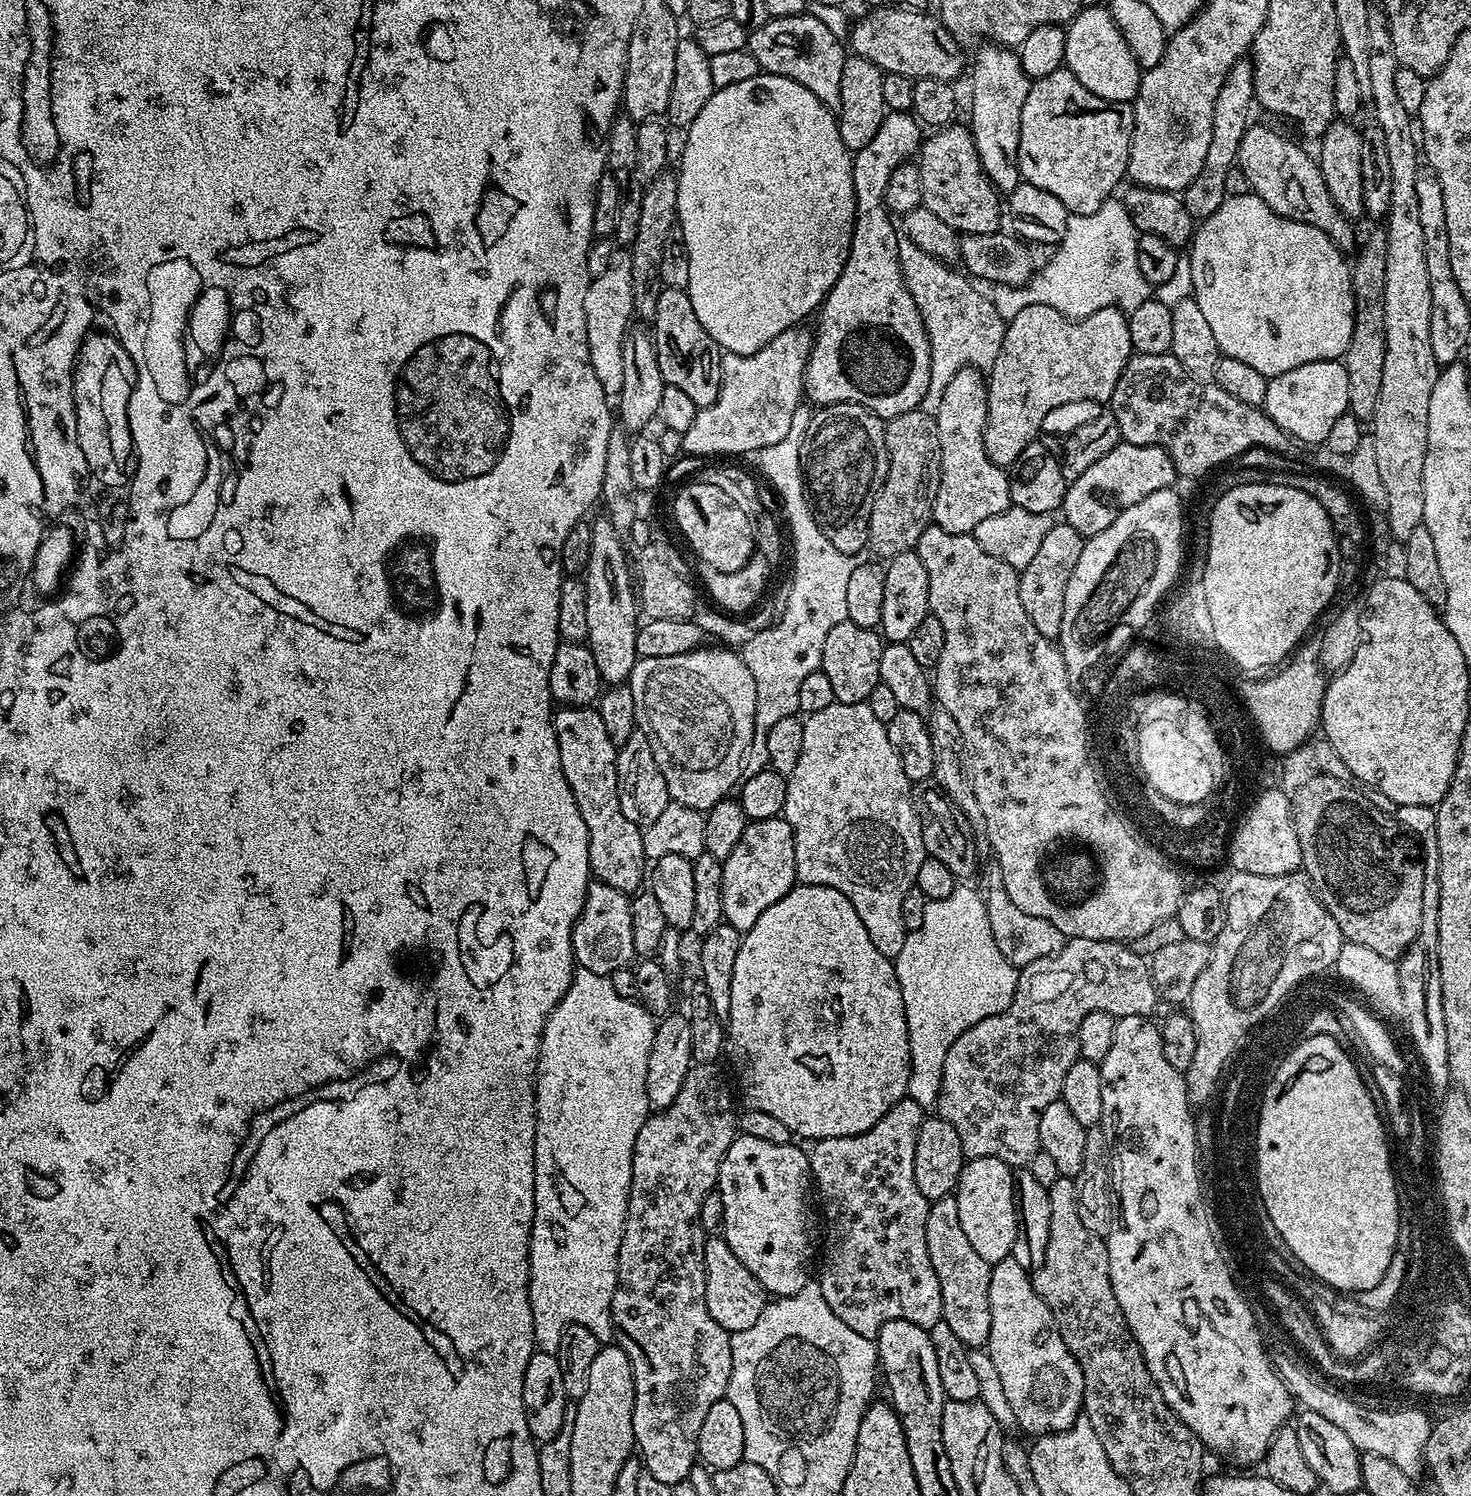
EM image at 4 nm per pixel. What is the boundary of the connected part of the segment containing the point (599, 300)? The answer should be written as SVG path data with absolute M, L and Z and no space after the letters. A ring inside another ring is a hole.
M616 250L613 251L607 270L589 279L584 303L590 366L594 366L594 375L598 377L598 382L602 382L602 390L608 398L619 397L622 390L622 346L624 335L634 320L633 306L632 254L628 250Z

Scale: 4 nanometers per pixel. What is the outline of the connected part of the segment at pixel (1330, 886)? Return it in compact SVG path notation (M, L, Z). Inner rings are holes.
M1315 774L1309 789L1300 794L1302 802L1297 803L1293 824L1294 830L1298 834L1298 846L1302 846L1302 868L1313 889L1318 893L1320 900L1327 906L1330 915L1338 922L1341 937L1347 943L1366 946L1368 949L1382 954L1382 958L1399 961L1406 949L1414 942L1414 938L1422 926L1422 886L1424 885L1422 853L1417 841L1409 833L1403 831L1392 816L1382 814L1382 810L1374 810L1374 806L1369 802L1367 795L1359 787L1356 787L1357 789L1352 787L1353 785L1349 782L1338 782L1338 778Z

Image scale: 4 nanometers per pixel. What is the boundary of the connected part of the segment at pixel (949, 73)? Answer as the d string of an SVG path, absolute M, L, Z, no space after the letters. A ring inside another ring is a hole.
M872 8L861 18L853 23L850 28L850 48L855 55L874 62L882 71L893 72L910 76L916 80L922 78L938 78L949 82L956 82L960 75L965 75L966 60L964 64L964 52L961 41L954 39L948 33L946 26L935 15L927 16L924 10L913 10L911 8Z

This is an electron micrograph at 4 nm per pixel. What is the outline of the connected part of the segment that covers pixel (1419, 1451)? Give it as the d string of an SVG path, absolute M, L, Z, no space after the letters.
M1288 1360L1281 1364L1279 1361L1278 1371L1293 1401L1303 1411L1322 1414L1322 1418L1327 1418L1333 1426L1338 1426L1338 1430L1346 1433L1346 1438L1354 1442L1360 1453L1382 1454L1382 1458L1394 1462L1394 1466L1398 1466L1398 1470L1403 1470L1407 1476L1420 1478L1420 1475L1425 1475L1424 1447L1430 1438L1433 1425L1426 1413L1419 1412L1416 1408L1396 1408L1393 1412L1387 1412L1384 1408L1359 1404L1340 1392L1331 1392L1326 1385L1319 1384L1306 1369L1299 1368Z

